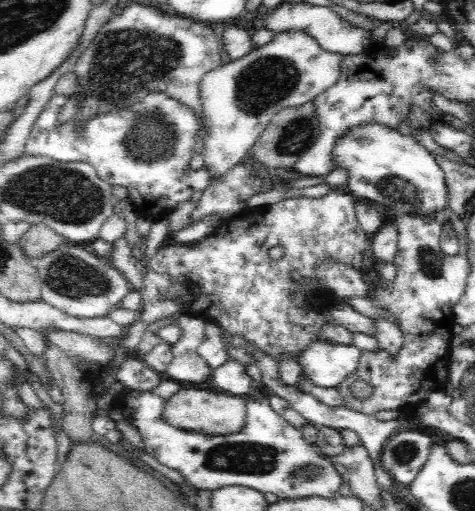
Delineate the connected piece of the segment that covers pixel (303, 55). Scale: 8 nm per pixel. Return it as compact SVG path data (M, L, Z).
M288 29L274 33L271 39L262 47L254 46L241 60L224 61L220 68L202 77L200 99L207 126L203 168L212 177L220 178L243 162L242 156L280 110L314 102L342 76L345 56L323 50L308 33Z

